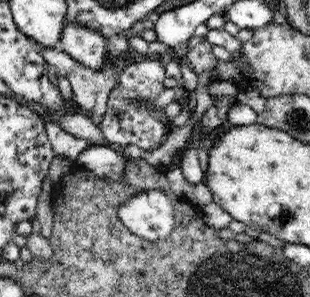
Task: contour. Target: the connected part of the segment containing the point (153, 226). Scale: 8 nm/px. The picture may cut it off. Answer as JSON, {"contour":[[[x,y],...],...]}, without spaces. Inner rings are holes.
{"contour":[[[160,190],[142,191],[116,211],[133,235],[150,242],[164,242],[175,228],[176,213],[169,197]]]}

